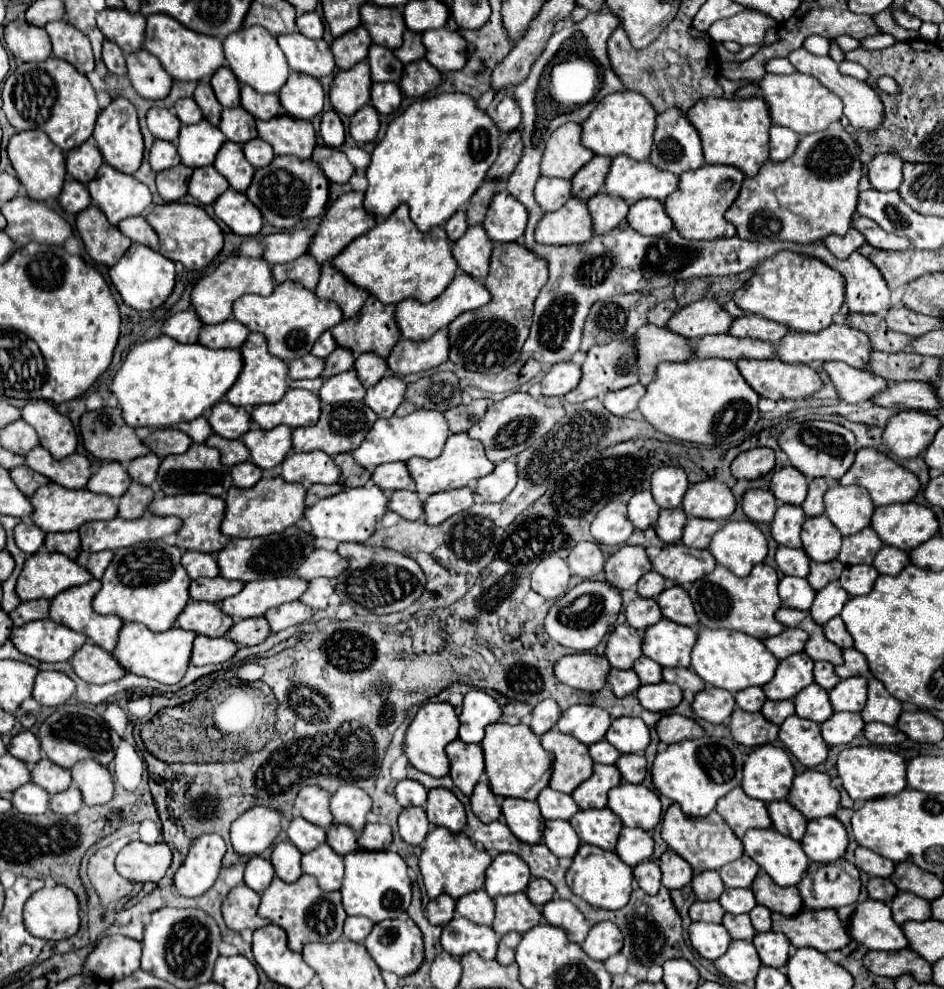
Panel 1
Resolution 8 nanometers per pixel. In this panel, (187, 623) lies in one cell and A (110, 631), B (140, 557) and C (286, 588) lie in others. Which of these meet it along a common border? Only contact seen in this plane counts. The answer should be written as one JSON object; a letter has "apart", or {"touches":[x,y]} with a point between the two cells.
{"A":"apart","B":{"touches":[180,612]},"C":{"touches":[225,613]}}

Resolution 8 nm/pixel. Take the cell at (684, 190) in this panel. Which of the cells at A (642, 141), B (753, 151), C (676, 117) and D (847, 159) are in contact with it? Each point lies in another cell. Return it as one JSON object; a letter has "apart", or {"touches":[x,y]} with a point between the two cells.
{"A":"apart","B":{"touches":[727,164]},"C":{"touches":[691,170]},"D":{"touches":[730,206]}}

